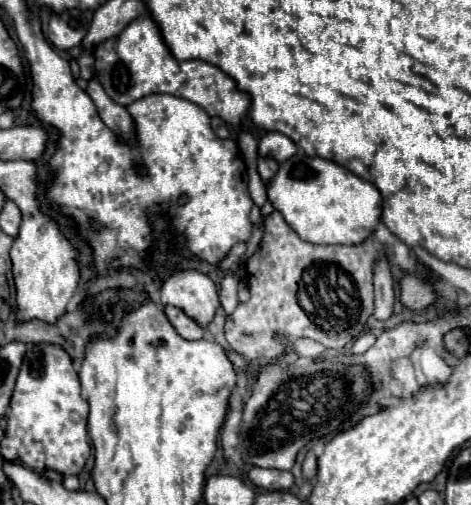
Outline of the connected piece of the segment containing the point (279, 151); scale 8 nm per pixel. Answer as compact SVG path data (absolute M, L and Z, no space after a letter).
M272 131L260 139L258 153L264 157L274 157L278 163L282 163L296 153L296 145L286 135Z

